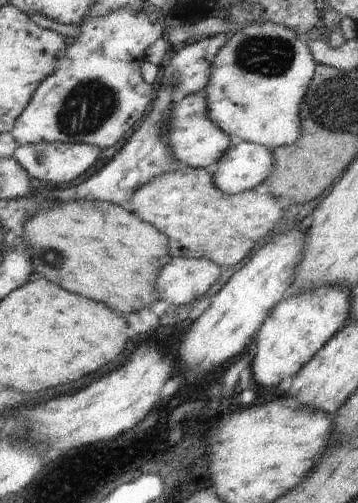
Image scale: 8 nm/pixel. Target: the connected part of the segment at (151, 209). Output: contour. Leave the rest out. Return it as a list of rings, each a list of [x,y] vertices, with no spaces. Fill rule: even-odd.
[[[183,165],[170,174],[154,178],[148,186],[142,186],[134,194],[129,209],[170,238],[174,257],[208,258],[223,270],[240,264],[248,254],[252,255],[254,246],[258,246],[256,242],[282,221],[282,208],[276,206],[274,194],[258,194],[253,190],[226,194],[218,188],[210,171]]]

